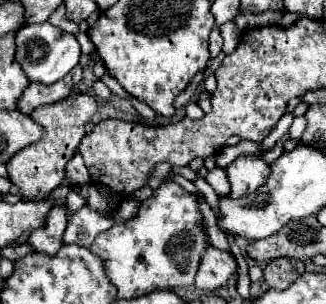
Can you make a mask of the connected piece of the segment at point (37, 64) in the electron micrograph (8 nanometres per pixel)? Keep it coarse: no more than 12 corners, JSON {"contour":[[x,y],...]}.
{"contour":[[50,22],[16,34],[30,82],[54,84],[80,60],[80,44]]}

